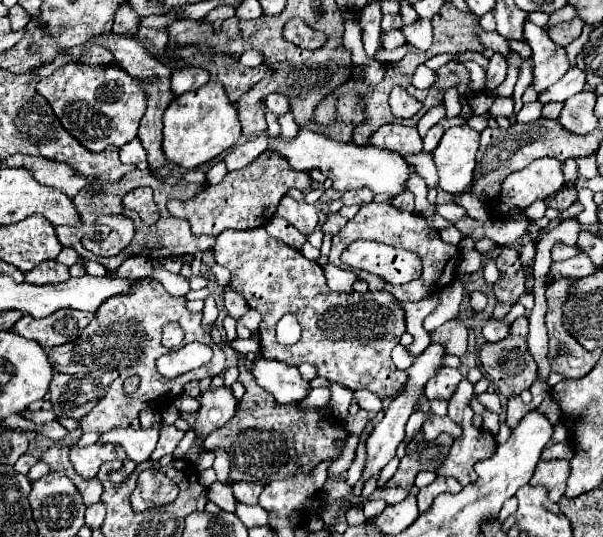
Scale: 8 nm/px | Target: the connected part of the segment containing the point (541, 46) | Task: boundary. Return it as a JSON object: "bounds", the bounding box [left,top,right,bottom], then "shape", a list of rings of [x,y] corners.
{"bounds":[524,21,570,91],"shape":[[[526,21],[524,37],[534,53],[534,87],[536,91],[544,91],[554,85],[568,69],[570,61],[566,57],[566,49],[552,43],[544,29]]]}

